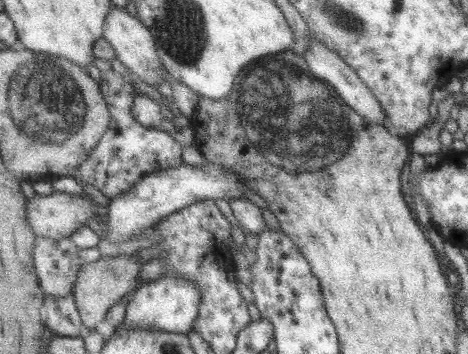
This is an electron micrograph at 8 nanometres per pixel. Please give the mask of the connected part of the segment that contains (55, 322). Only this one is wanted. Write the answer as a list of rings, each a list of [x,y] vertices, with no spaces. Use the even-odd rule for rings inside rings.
[[[75,293],[69,296],[48,295],[45,305],[45,321],[48,330],[55,330],[59,336],[79,337],[86,332],[85,321],[83,321]]]

